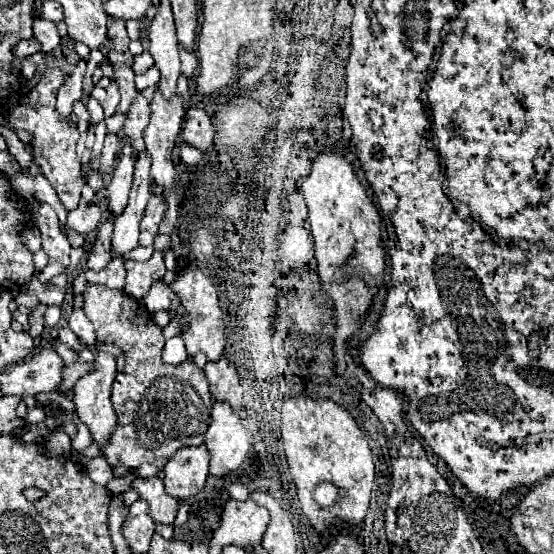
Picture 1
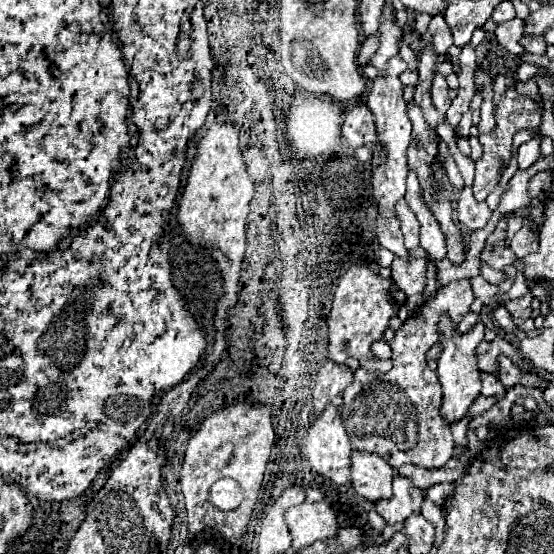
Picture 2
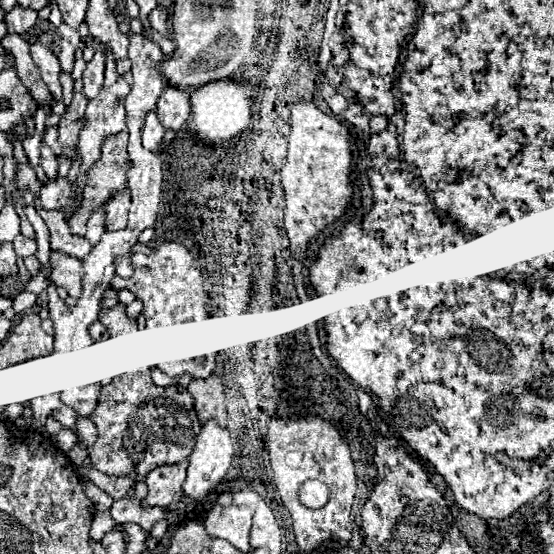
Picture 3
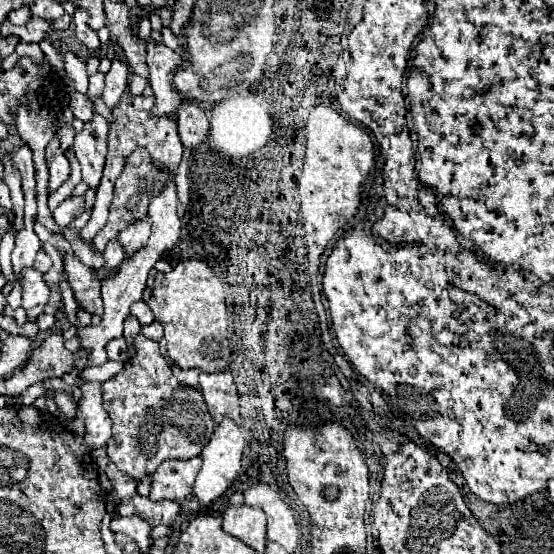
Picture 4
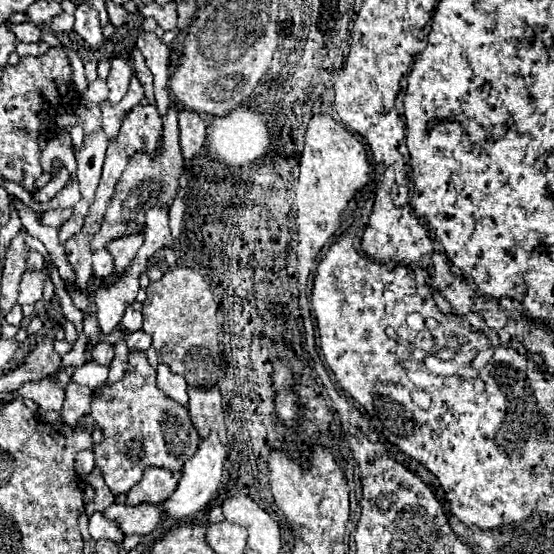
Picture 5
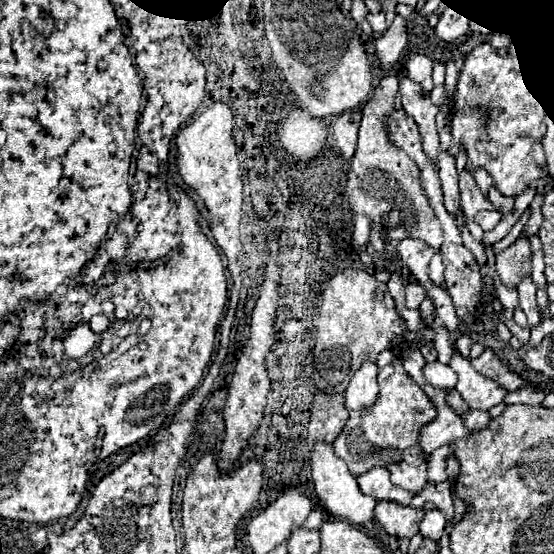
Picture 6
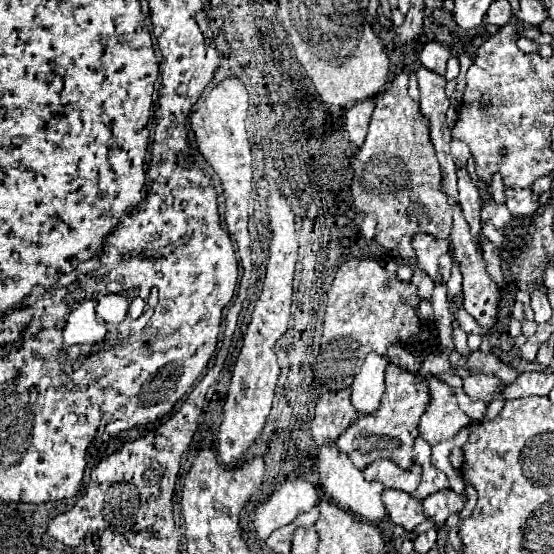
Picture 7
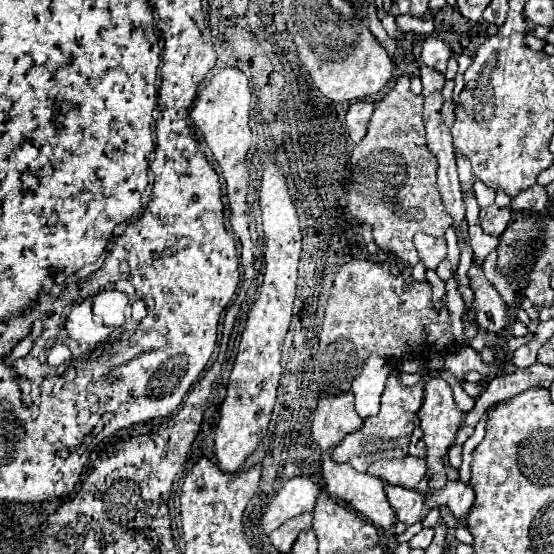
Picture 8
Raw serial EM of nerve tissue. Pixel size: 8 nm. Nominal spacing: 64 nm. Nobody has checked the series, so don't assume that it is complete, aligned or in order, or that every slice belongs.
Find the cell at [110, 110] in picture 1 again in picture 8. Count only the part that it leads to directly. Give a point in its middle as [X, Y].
[435, 54]

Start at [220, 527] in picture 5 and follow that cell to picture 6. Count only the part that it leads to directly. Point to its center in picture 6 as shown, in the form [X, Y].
[304, 544]

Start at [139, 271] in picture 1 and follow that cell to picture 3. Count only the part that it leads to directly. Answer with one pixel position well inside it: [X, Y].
[123, 269]

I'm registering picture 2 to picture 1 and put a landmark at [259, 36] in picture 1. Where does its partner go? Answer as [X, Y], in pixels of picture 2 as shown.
[294, 36]

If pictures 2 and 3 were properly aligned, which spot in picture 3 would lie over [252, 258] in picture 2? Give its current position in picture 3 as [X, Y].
[282, 245]

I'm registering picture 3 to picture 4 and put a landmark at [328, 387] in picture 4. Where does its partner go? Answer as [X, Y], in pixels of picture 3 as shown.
[314, 390]

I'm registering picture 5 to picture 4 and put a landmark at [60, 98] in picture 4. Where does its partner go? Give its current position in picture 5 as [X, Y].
[60, 101]

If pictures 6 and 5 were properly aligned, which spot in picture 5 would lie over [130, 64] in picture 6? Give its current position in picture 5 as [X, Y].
[410, 69]

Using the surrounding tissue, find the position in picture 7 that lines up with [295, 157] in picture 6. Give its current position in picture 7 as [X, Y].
[307, 146]

